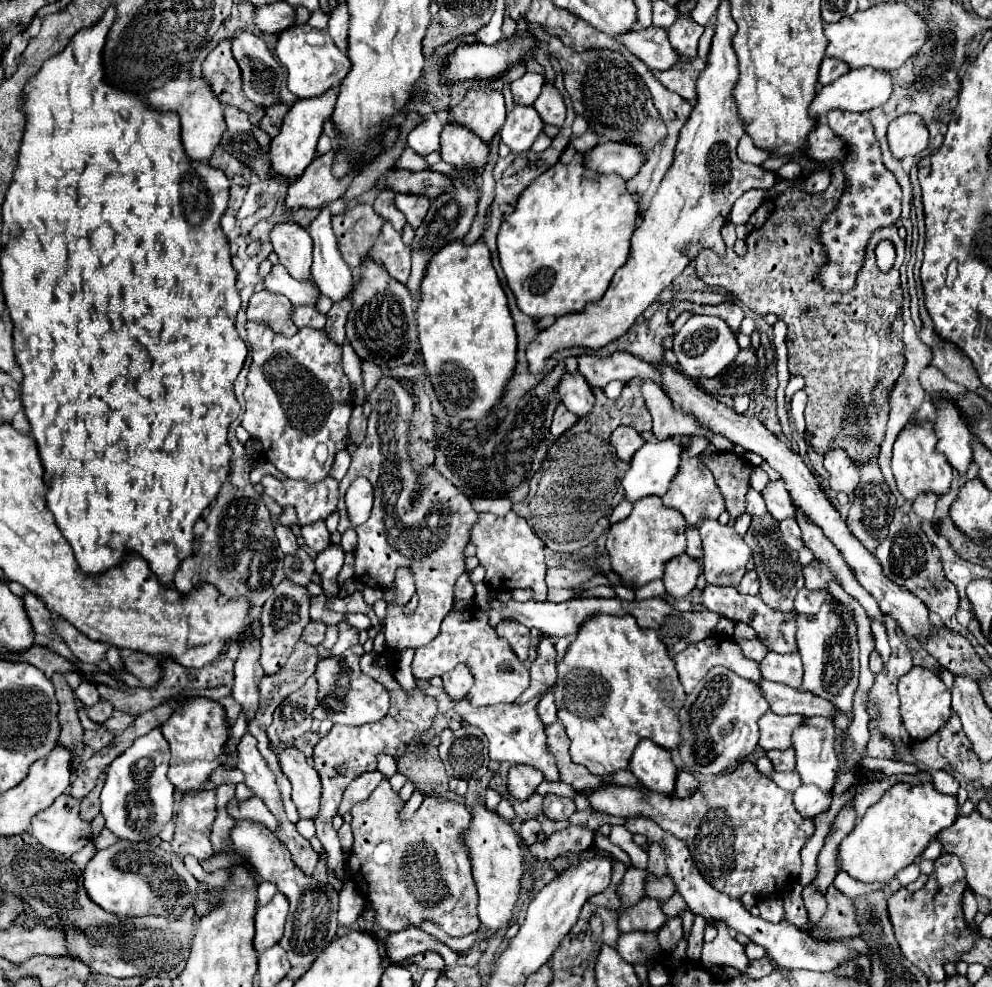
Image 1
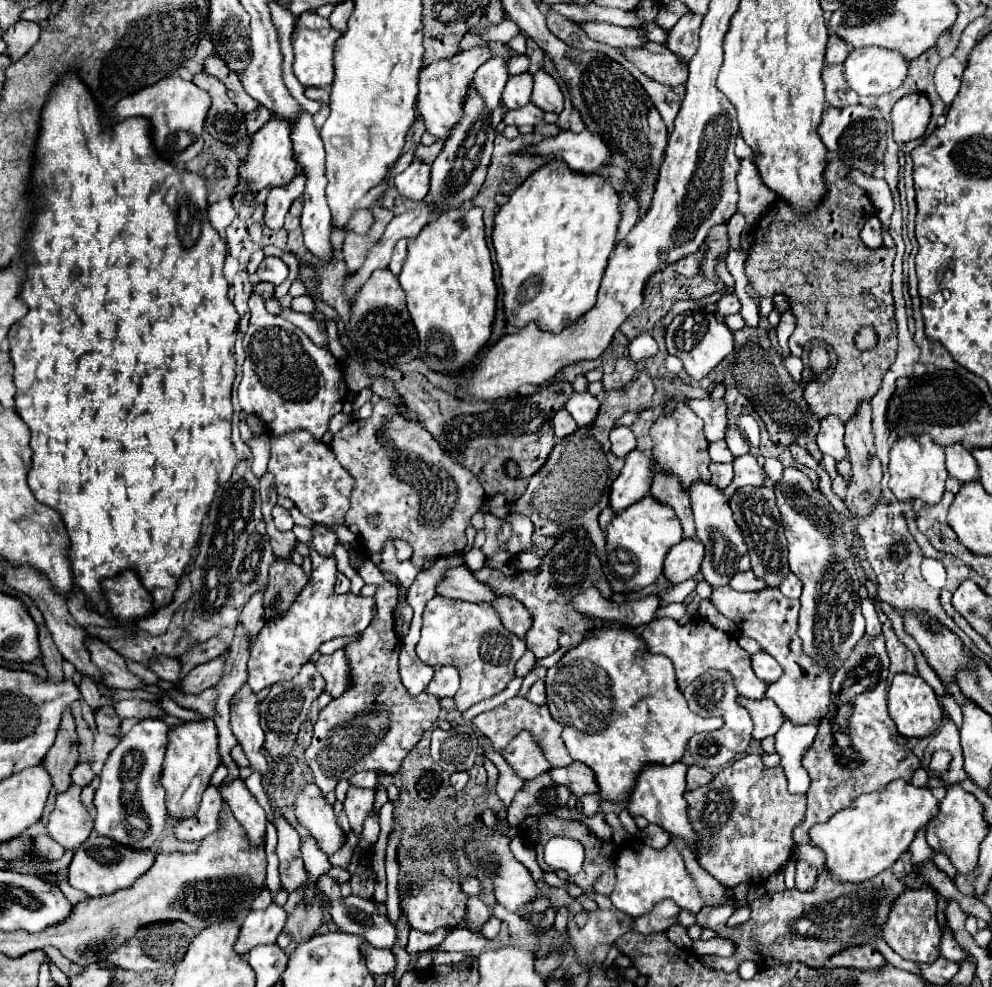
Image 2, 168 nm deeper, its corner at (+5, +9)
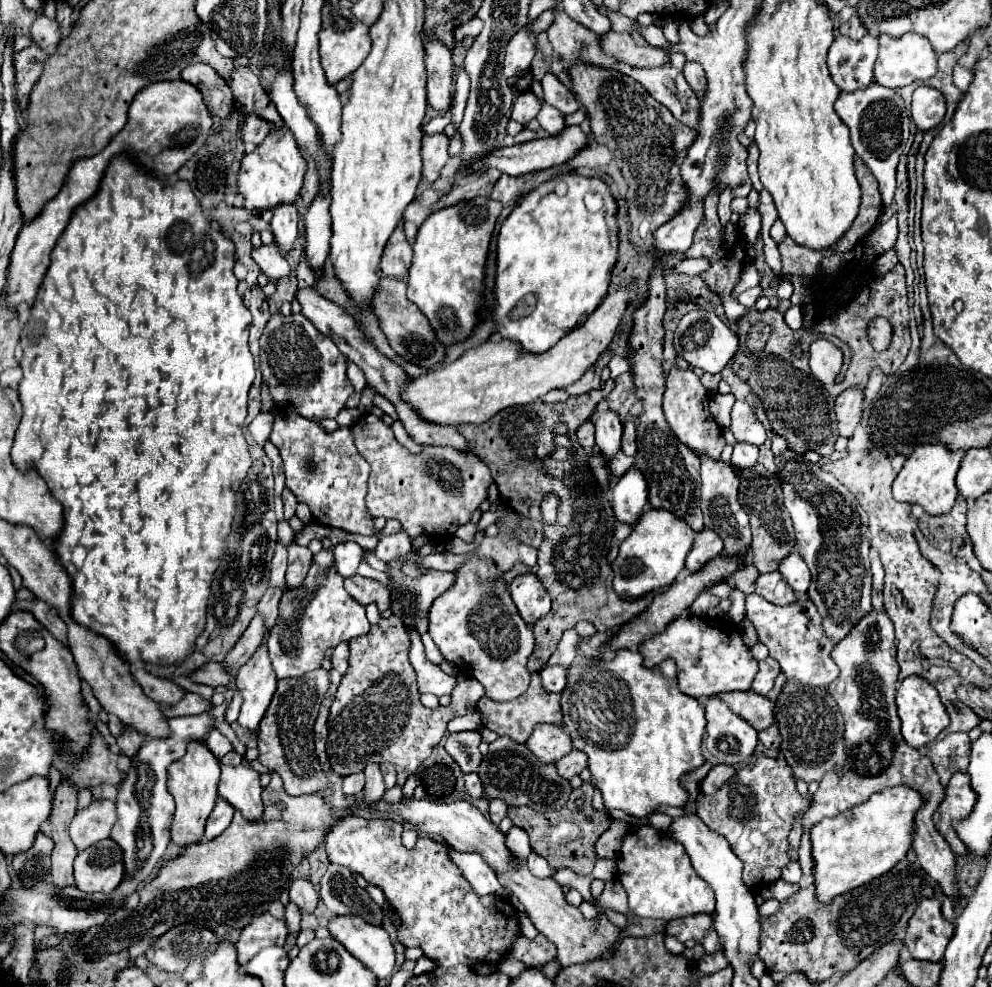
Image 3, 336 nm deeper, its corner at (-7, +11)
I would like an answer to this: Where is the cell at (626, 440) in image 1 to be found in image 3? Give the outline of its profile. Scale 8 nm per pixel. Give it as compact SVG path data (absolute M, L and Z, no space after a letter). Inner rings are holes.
M632 420L624 422L624 432L622 432L622 452L626 456L636 454L636 426Z

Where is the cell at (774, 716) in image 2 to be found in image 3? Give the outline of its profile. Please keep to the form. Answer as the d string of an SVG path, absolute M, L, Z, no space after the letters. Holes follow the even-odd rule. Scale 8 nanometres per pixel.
M722 692L718 694L734 714L740 718L746 718L756 730L764 730L770 724L774 724L774 702L768 700L766 696L754 694L754 692Z

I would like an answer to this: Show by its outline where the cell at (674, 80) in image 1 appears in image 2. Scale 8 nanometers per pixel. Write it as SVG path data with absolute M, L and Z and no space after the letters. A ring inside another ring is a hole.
M648 42L644 48L622 48L622 52L652 80L672 88L686 84L688 64L682 62L680 56L670 52L664 44Z

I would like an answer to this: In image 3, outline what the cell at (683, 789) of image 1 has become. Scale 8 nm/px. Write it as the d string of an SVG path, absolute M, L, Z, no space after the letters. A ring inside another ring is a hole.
M718 764L714 766L708 776L704 778L702 782L702 792L704 794L714 794L714 790L718 790L726 780L730 780L732 776L736 774L736 770L732 766L726 766L726 764Z

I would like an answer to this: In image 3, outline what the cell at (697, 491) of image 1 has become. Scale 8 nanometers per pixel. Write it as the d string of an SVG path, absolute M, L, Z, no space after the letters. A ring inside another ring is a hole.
M672 368L666 376L666 392L664 392L664 414L672 428L672 432L678 436L680 442L690 446L696 454L708 454L712 458L720 458L722 448L726 444L720 426L714 422L710 410L708 410L708 390L702 386L700 378L692 370L676 370Z

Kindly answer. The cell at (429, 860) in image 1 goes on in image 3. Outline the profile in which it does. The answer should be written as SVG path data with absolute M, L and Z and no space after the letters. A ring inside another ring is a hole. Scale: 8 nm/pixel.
M370 764L364 768L364 774L366 774L366 786L364 786L364 800L368 802L374 802L378 798L384 796L386 788L384 788L384 778L382 778L382 772L378 768L378 764Z

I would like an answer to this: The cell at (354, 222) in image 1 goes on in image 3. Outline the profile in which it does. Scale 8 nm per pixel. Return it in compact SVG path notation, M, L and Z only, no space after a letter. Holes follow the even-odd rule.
M400 222L400 226L394 230L394 234L390 236L390 240L384 248L384 256L378 266L378 276L406 280L410 262L412 262L412 246L406 240L404 230L402 230L402 222Z

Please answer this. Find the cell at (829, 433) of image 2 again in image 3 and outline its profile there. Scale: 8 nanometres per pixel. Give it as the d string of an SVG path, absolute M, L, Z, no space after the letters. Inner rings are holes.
M848 388L836 398L836 416L838 416L838 430L840 436L850 438L858 422L862 420L862 402L864 402L864 390L862 388Z

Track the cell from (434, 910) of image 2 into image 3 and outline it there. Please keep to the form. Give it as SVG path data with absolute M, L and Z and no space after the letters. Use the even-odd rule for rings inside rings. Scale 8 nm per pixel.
M360 816L342 818L326 836L326 852L332 864L346 866L360 874L368 884L382 888L390 910L400 918L398 942L418 946L426 958L442 968L470 962L500 964L514 938L520 938L518 910L508 898L478 896L462 878L462 872L450 862L440 840L418 838L412 850L402 846L402 824L394 820L364 820Z

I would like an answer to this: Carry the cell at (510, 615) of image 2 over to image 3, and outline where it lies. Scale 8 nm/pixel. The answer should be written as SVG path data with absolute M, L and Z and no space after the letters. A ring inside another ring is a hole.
M532 572L516 576L510 584L510 592L520 616L528 624L534 624L538 618L550 612L550 596L538 576Z

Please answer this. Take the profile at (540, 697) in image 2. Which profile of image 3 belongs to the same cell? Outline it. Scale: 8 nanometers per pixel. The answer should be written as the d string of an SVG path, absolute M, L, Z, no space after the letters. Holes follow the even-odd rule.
M546 664L542 670L540 670L540 678L542 678L542 684L548 692L562 692L564 686L566 686L566 674L568 674L568 666L562 666L562 664Z

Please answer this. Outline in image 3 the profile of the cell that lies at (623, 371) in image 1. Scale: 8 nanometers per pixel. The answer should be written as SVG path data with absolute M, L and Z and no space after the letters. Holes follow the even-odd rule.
M612 356L608 366L610 366L610 372L612 372L612 378L618 378L620 374L630 372L630 360L624 358L624 356Z

